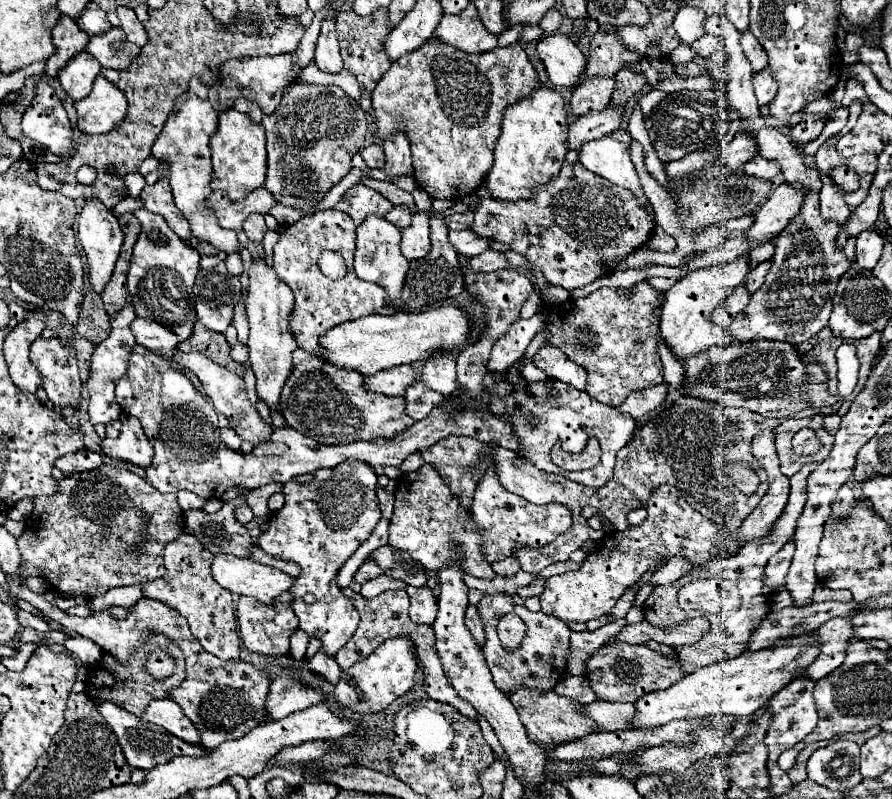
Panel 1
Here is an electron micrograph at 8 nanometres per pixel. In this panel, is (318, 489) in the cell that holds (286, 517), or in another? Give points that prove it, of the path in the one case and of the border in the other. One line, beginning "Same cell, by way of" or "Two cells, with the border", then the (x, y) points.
Same cell, by way of (291, 500)

